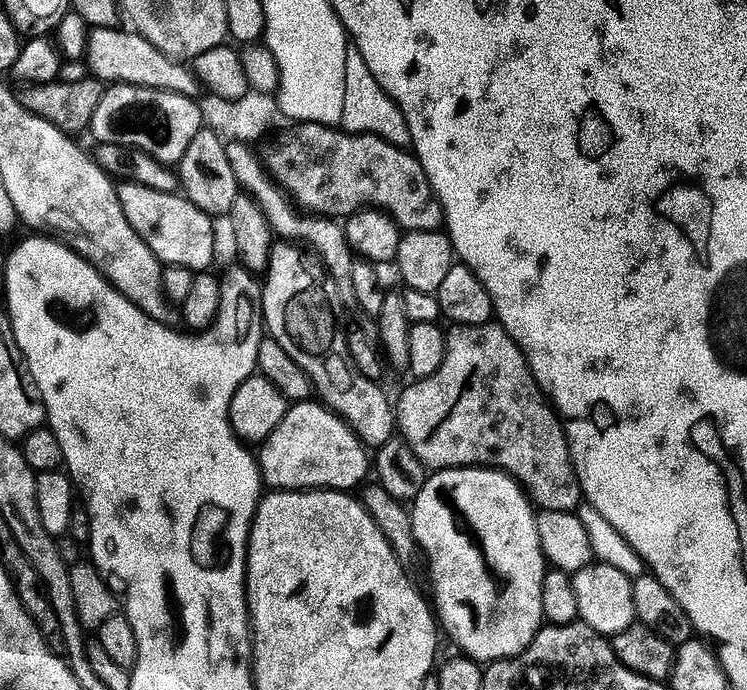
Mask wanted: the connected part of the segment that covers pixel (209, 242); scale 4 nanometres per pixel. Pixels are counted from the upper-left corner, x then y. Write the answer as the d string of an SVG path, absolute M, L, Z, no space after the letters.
M132 181L117 187L123 213L139 237L151 248L151 252L164 265L186 266L195 273L209 271L216 262L216 233L213 217L198 210L187 197L180 194L168 195L149 190Z

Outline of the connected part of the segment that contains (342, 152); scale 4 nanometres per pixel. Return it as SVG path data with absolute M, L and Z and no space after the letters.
M296 122L288 127L292 128L278 133L264 149L259 149L259 160L263 164L265 171L268 172L268 175L274 179L276 185L283 188L301 209L304 207L306 211L310 212L308 214L311 214L313 217L347 218L360 211L361 208L379 208L380 211L387 212L400 225L404 232L438 232L445 227L444 211L434 194L434 190L430 186L430 178L426 178L426 170L422 166L422 162L408 148L399 148L388 141L384 141L382 137L356 135L345 132L339 127L326 124Z

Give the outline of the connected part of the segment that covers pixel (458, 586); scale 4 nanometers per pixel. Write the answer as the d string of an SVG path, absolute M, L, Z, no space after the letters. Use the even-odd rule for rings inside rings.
M450 468L439 469L431 473L425 482L422 492L412 502L410 508L413 522L413 532L419 546L419 551L428 560L430 580L434 590L432 602L441 627L453 638L463 655L480 664L489 664L496 660L512 659L526 652L531 646L537 632L543 627L544 614L542 608L542 590L548 563L541 548L541 538L538 535L537 511L535 505L525 494L524 489L512 476L493 468Z

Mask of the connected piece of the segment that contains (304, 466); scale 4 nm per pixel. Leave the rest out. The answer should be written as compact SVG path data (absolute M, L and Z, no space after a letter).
M319 402L292 404L282 422L264 439L258 450L260 479L272 490L331 490L351 493L368 480L368 472L370 476L369 449L364 447L342 417Z

